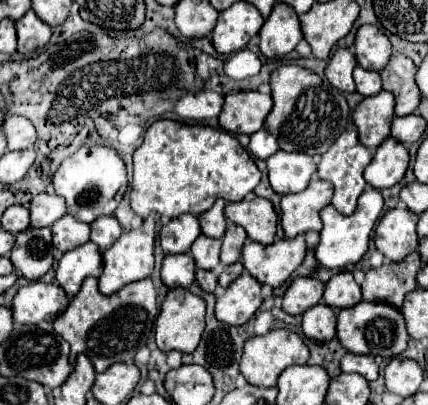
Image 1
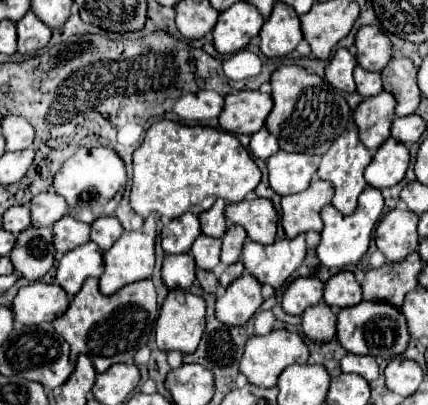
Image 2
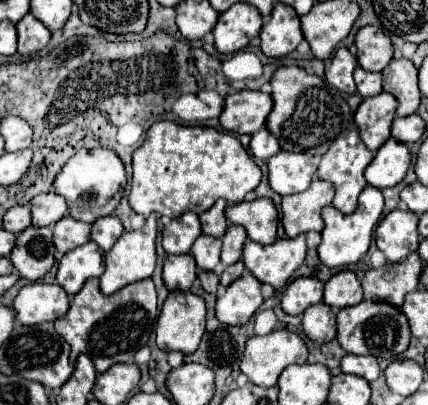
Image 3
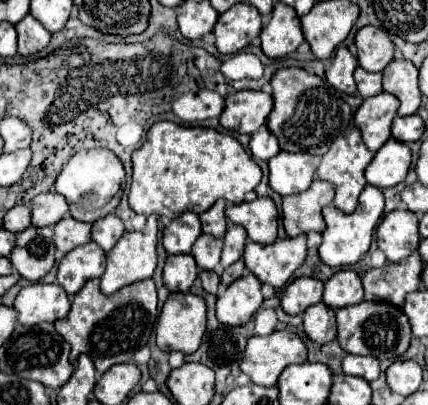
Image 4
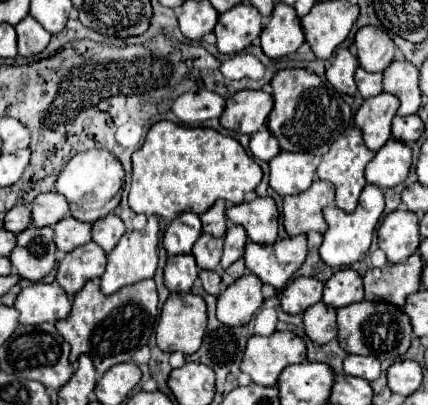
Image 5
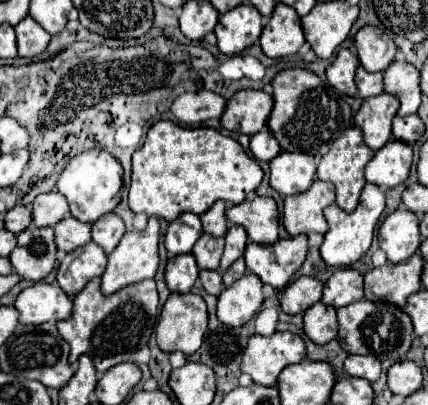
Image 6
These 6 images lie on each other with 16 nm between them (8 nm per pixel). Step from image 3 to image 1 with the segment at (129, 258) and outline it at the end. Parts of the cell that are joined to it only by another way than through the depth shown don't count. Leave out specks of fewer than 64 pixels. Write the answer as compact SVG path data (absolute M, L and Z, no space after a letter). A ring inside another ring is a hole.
M150 214L144 220L142 228L122 232L122 236L112 244L112 248L108 248L104 252L104 272L102 272L100 284L98 284L100 292L114 294L130 282L148 278L154 270L154 242L156 242L156 214Z

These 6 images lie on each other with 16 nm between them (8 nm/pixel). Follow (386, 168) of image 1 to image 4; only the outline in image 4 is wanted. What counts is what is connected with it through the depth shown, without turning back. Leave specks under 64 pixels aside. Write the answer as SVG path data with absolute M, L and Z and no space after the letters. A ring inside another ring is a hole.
M390 138L366 166L366 180L376 188L392 188L404 182L410 162L410 148L404 142Z

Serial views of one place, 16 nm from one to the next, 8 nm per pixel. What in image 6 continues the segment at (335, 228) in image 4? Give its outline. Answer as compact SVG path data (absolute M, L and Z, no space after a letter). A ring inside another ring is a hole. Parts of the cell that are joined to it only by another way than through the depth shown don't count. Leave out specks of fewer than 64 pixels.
M366 184L364 186L362 196L360 196L360 204L358 204L358 208L354 212L344 212L336 204L328 206L324 210L324 216L326 216L328 224L330 224L330 230L324 234L324 242L320 246L320 254L322 254L324 262L328 266L350 266L350 264L358 262L370 250L374 230L376 230L378 220L380 220L380 216L384 212L384 206L386 206L384 192L376 184Z

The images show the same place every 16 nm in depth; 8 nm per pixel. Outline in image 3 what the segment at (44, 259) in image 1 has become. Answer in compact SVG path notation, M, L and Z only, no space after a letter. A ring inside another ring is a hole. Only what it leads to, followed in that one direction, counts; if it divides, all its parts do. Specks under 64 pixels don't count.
M30 226L18 234L10 260L22 278L36 282L54 266L54 252L52 228Z

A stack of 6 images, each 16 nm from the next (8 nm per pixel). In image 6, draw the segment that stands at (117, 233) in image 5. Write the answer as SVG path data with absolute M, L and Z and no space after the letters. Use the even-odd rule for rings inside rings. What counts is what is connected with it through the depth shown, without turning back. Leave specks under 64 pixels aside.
M112 212L108 216L100 216L100 220L96 220L96 224L92 224L92 240L98 246L102 246L106 254L110 254L118 246L124 232L126 232L126 228L124 228L122 218Z

